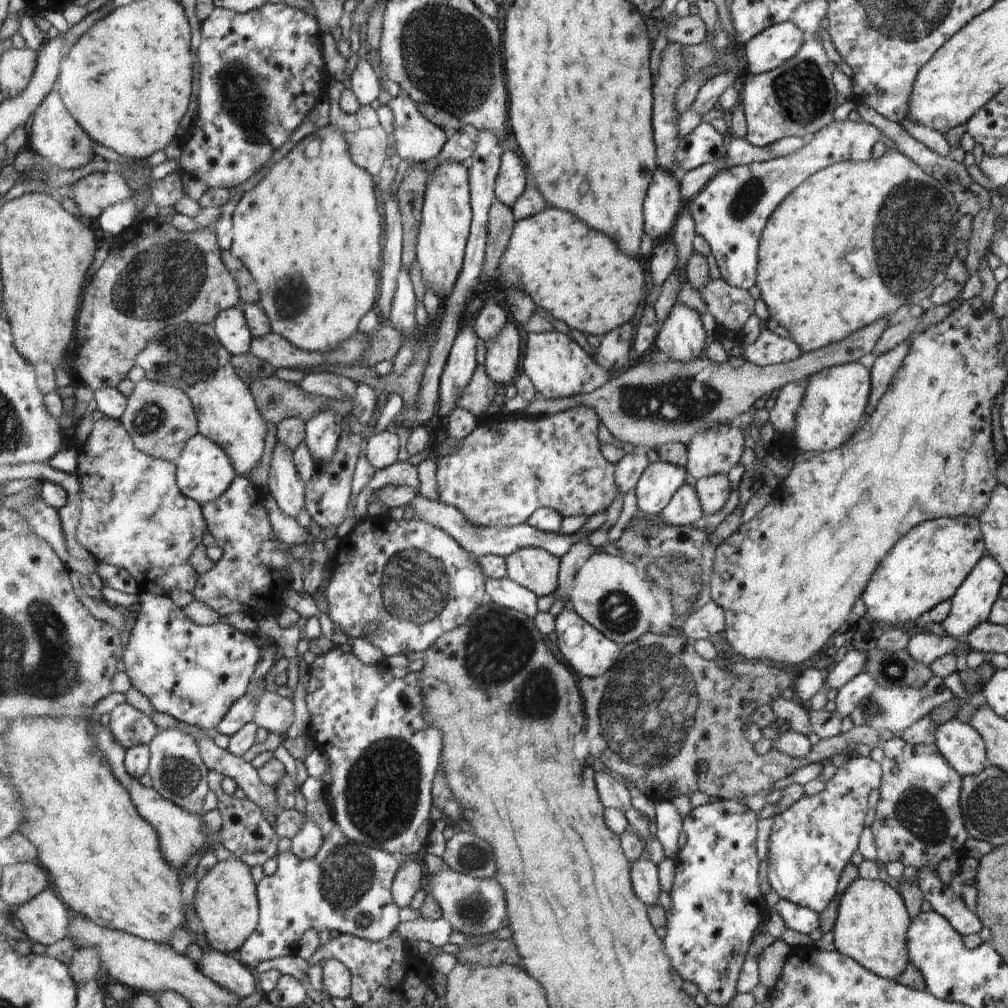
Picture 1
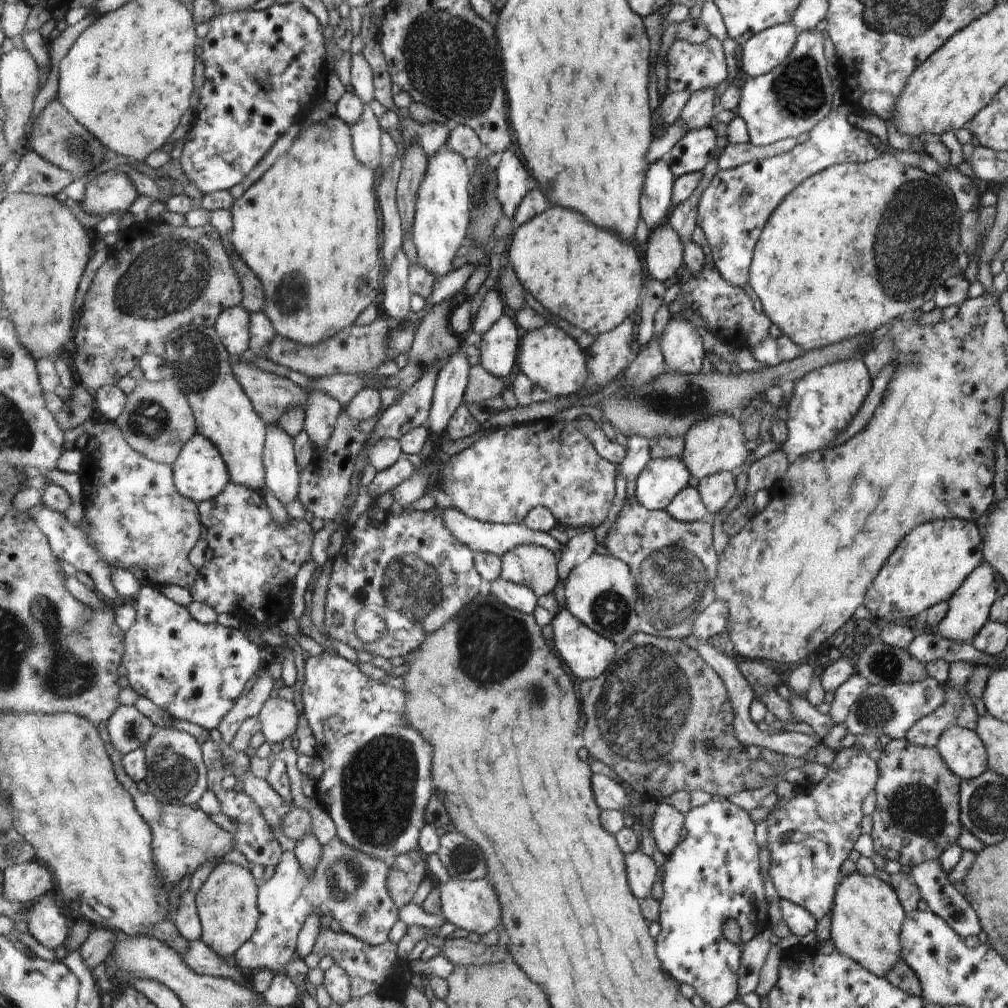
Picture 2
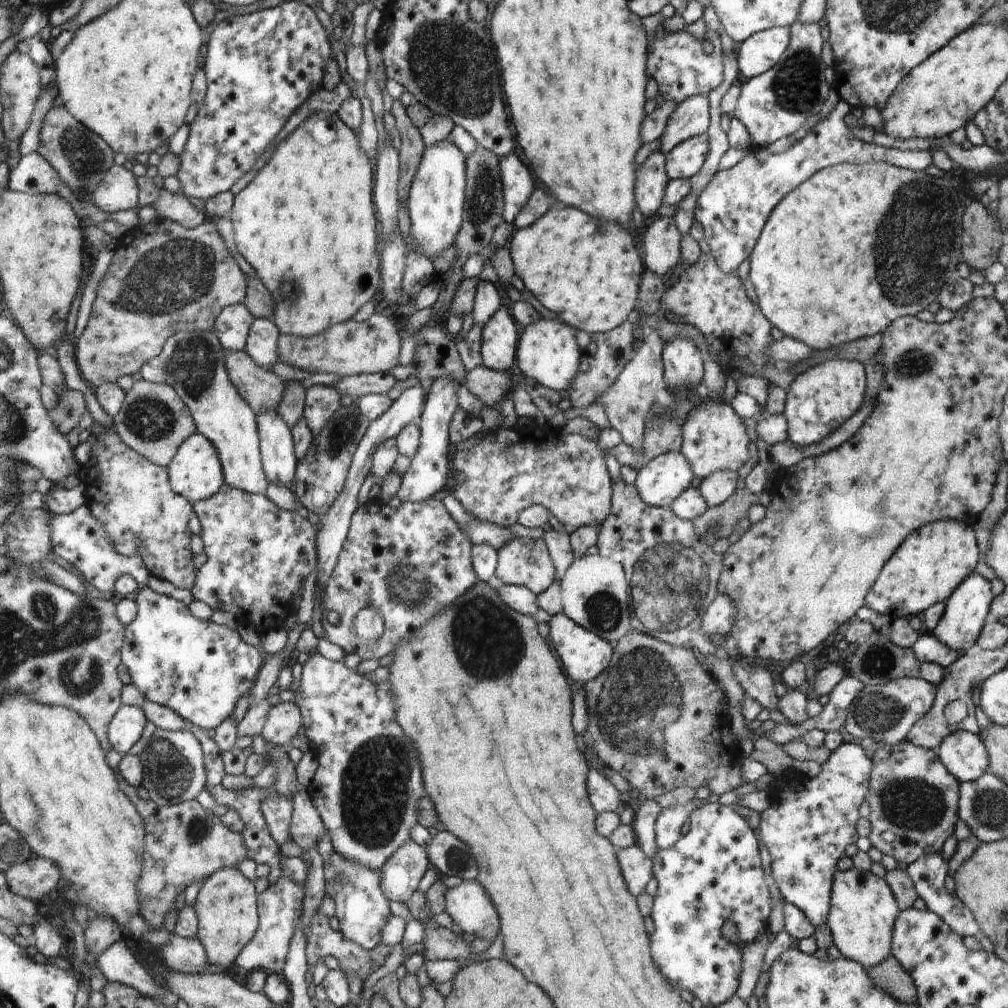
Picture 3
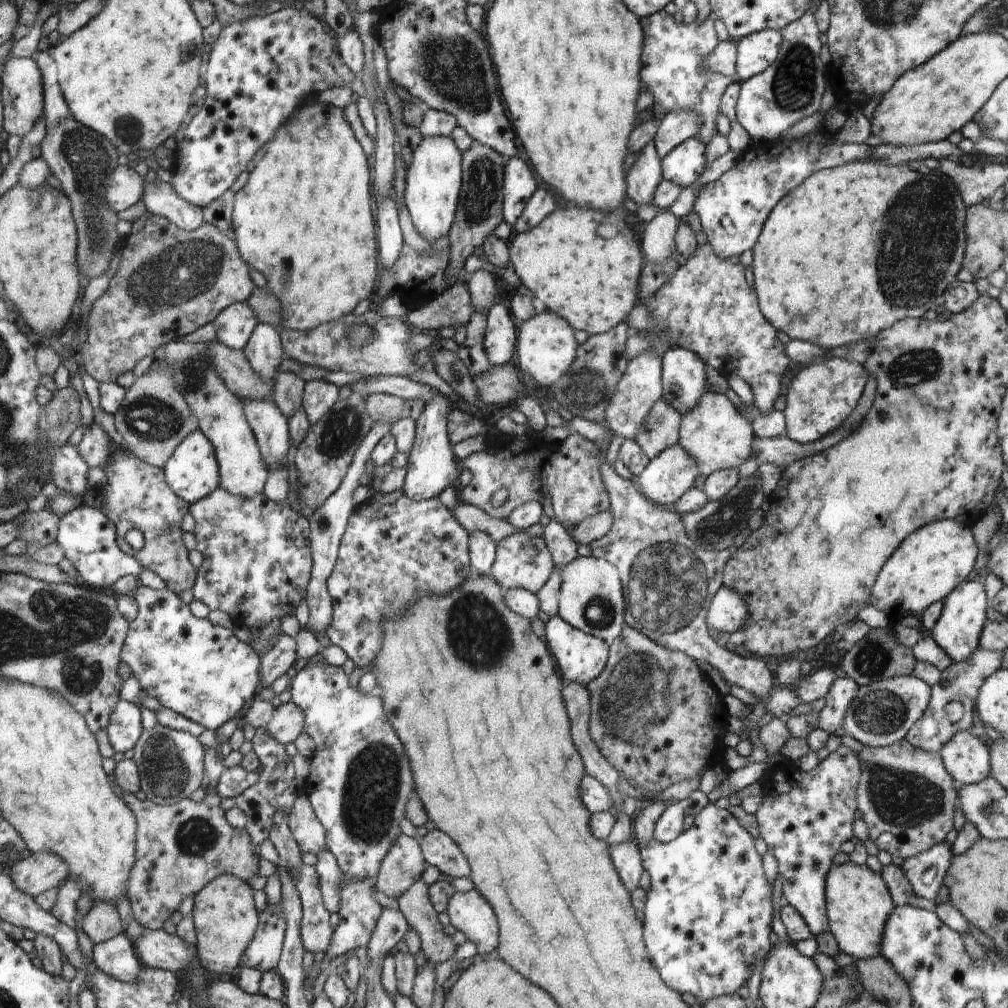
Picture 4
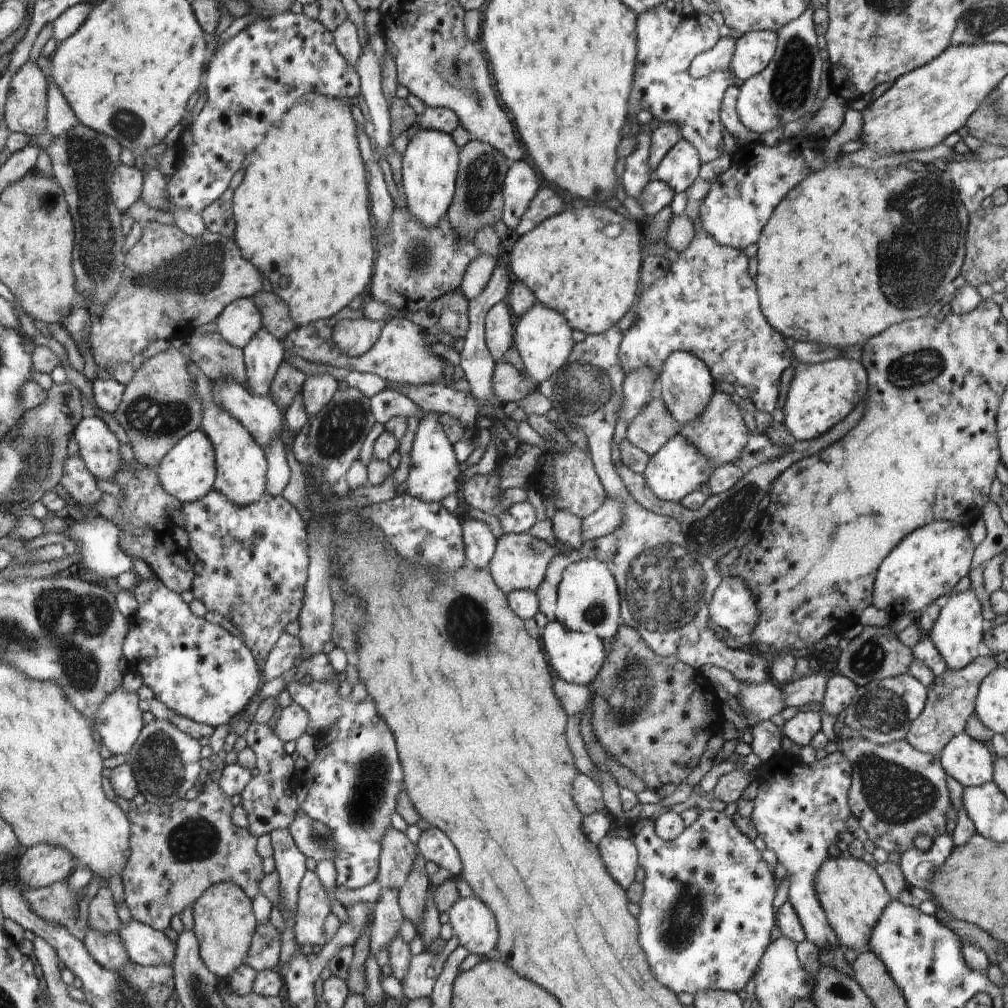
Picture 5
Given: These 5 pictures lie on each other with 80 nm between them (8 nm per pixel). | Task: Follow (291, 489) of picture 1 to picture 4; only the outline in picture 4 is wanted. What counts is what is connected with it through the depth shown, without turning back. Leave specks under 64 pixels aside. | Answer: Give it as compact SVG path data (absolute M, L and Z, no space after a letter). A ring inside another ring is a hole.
M238 398L248 426L254 431L259 449L264 460L268 462L268 470L276 465L286 465L290 431L287 418L276 406L273 398Z

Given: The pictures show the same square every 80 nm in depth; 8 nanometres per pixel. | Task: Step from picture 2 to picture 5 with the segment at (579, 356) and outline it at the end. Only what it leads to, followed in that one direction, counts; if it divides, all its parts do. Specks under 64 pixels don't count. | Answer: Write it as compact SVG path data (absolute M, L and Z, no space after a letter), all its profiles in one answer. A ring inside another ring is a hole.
M540 302L534 303L517 319L515 347L523 360L520 367L533 378L536 384L546 381L548 377L556 374L567 364L575 346L570 327L565 315Z

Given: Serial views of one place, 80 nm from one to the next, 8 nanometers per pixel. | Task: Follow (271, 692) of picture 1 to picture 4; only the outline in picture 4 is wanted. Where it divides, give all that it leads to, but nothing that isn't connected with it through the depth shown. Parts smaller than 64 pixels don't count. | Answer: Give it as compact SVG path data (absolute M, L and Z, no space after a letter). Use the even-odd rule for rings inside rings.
M282 703L276 707L266 728L269 735L284 746L294 742L303 732L305 716L296 703Z

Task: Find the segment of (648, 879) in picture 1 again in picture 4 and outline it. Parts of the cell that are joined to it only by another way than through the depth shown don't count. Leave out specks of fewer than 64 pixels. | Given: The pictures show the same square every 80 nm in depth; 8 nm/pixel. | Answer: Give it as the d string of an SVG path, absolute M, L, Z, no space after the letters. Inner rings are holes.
M628 839L620 844L609 845L608 850L612 862L616 862L620 878L624 878L624 886L628 886L628 890L634 890L639 886L640 876L645 869L637 842Z

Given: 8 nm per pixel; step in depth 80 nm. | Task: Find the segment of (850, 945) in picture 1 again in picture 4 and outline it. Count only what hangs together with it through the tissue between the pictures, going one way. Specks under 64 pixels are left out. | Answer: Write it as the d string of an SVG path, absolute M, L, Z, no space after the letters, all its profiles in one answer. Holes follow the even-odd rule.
M852 861L831 866L826 876L826 895L830 931L837 940L839 950L858 959L881 953L884 923L888 920L888 915L895 904L880 872L872 871L866 863L859 865Z

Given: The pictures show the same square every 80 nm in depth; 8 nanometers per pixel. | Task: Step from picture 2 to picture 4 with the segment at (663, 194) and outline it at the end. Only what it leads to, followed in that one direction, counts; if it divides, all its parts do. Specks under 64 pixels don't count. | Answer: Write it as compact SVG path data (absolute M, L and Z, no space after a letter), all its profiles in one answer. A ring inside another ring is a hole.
M650 140L637 154L627 173L628 196L636 204L651 204L652 195L661 178L661 160L654 141Z

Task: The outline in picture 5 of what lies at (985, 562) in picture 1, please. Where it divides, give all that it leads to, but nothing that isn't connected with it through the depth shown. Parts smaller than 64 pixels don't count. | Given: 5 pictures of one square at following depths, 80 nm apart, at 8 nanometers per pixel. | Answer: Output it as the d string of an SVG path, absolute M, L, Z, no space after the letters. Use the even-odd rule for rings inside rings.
M969 588L963 593L956 593L946 598L937 621L927 634L944 658L947 668L953 671L962 670L969 665L983 651L984 619L982 606L974 591Z

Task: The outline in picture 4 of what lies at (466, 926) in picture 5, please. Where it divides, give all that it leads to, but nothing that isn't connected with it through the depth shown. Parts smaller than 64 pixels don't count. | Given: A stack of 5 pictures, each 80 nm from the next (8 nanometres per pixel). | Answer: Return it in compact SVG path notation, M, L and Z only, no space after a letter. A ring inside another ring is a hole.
M474 888L466 893L454 893L447 913L450 924L477 946L478 954L491 956L495 953L499 946L498 916L479 891Z

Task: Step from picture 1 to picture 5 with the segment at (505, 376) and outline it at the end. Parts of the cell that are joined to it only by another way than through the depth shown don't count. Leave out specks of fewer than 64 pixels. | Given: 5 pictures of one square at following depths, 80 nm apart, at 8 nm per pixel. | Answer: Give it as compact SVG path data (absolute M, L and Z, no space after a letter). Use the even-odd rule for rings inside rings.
M503 301L497 302L485 316L485 341L495 362L512 346L514 326L510 309Z

